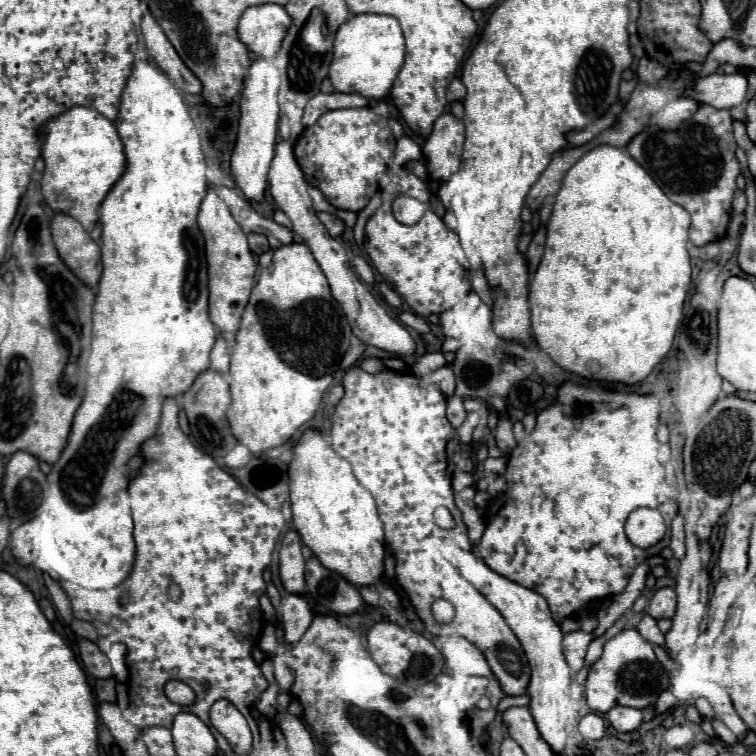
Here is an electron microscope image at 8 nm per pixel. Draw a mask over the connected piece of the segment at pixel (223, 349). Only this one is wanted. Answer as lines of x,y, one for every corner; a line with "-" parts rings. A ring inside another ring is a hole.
218,334
216,338
216,344
212,348
212,354
210,354
210,366
220,372
220,374
228,374
230,370
230,354
228,354
228,342
226,338
222,338
222,334

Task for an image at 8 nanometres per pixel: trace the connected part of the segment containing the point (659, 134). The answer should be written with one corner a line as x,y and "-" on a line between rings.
702,104
692,118
682,122
680,128
662,130
650,124
626,146
626,152
654,178
662,192
688,210
692,216
690,242
694,246
704,246
726,236
730,202
736,190
736,176
740,174
734,150
736,142
730,112
706,104

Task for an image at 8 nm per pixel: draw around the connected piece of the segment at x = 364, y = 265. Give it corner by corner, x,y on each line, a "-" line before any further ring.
356,256
356,258
354,258
354,268
356,268
356,272
360,274
360,278
362,278
366,284
372,284
372,282
374,282
374,270
372,270
372,266
370,266
362,256

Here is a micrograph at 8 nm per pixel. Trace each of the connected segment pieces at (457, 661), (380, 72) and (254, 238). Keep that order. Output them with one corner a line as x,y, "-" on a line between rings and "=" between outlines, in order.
438,638
438,648
446,658
446,668
450,672
462,672
468,676
492,678
492,670
484,654
464,638
=
358,14
346,20
334,38
334,60
328,78
338,92
358,92
366,98
384,98
404,64
404,36
394,16
=
248,234
248,244
250,244
250,250
254,252
254,254
264,254
266,250
270,250
270,246
268,246
268,238
266,236
260,236
260,234

